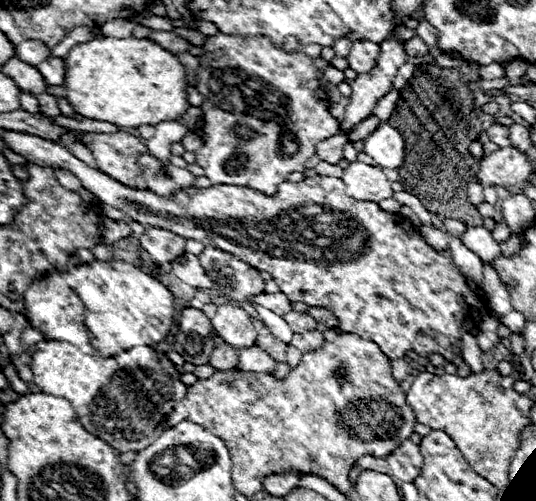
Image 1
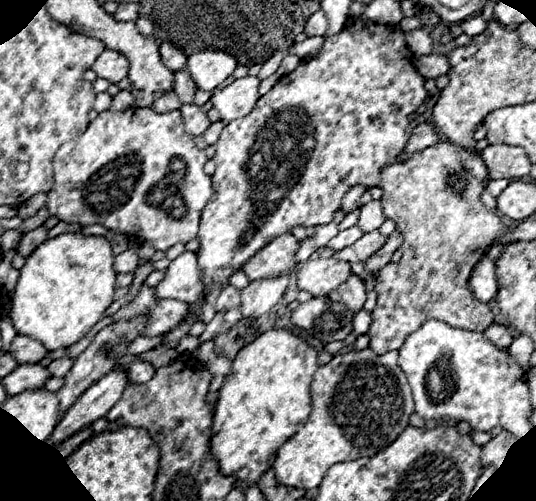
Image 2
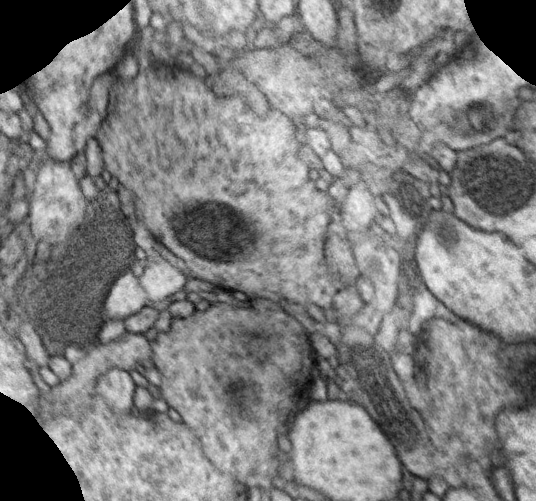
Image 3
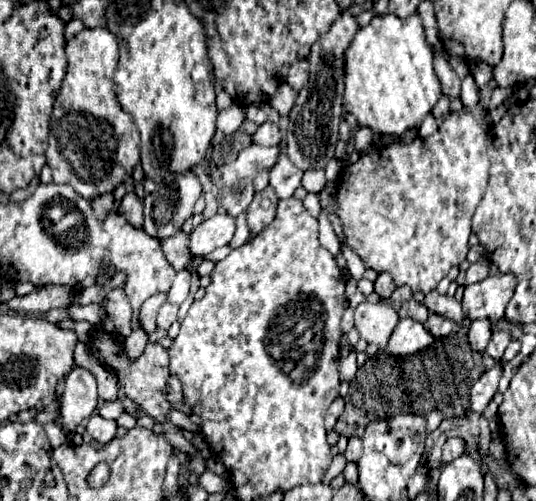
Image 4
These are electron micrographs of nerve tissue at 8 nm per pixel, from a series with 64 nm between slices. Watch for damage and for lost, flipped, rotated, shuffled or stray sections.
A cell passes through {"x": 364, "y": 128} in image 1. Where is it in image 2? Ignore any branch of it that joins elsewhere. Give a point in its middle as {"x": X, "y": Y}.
{"x": 184, "y": 88}

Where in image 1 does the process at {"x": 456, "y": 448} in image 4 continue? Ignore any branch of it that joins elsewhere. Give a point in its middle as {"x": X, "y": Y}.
{"x": 498, "y": 134}

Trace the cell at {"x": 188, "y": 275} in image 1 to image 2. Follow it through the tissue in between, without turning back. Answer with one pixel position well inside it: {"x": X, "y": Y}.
{"x": 259, "y": 299}

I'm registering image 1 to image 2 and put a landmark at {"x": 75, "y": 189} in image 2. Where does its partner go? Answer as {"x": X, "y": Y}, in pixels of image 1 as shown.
{"x": 228, "y": 59}

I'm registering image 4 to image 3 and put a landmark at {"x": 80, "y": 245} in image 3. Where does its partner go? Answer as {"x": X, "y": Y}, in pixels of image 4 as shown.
{"x": 396, "y": 410}

